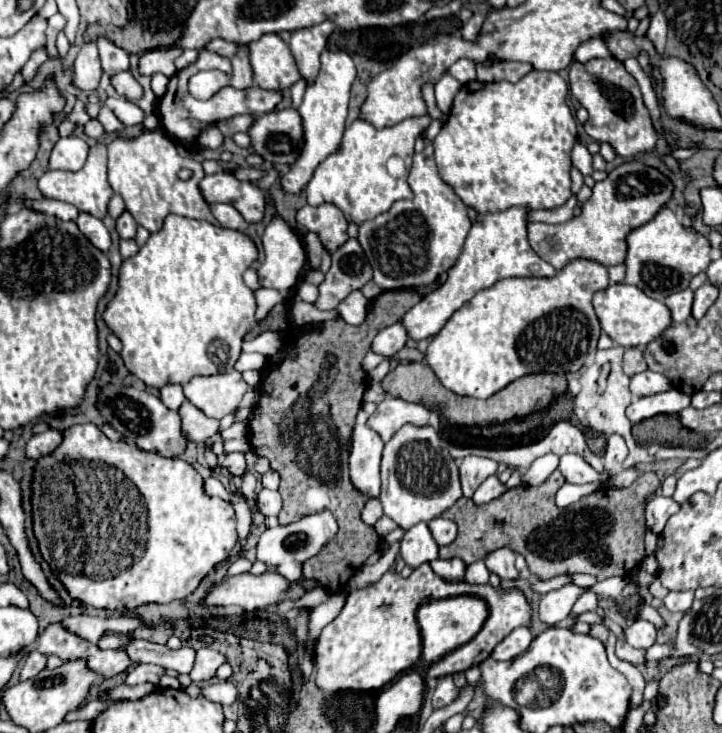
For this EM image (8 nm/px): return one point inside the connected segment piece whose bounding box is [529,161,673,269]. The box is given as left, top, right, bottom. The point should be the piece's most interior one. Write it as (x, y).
(632, 194)

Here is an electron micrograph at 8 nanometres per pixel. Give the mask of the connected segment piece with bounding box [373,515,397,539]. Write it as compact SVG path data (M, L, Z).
M383 515L383 517L373 525L373 529L377 531L377 535L379 535L379 537L383 537L383 539L385 539L385 537L395 529L395 527L397 527L397 525L395 525L395 521L393 521L393 519L389 519L387 515Z

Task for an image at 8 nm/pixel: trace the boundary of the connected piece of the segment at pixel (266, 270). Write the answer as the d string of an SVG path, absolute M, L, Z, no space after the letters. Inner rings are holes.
M273 219L263 233L265 261L257 267L261 287L271 287L287 295L299 281L307 257L299 237L283 219Z

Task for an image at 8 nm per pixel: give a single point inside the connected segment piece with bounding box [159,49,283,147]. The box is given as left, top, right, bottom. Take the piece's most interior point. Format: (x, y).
(183, 117)

